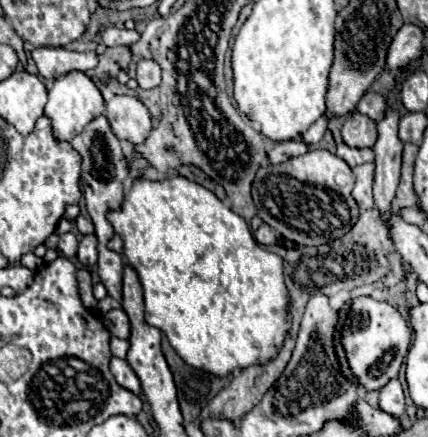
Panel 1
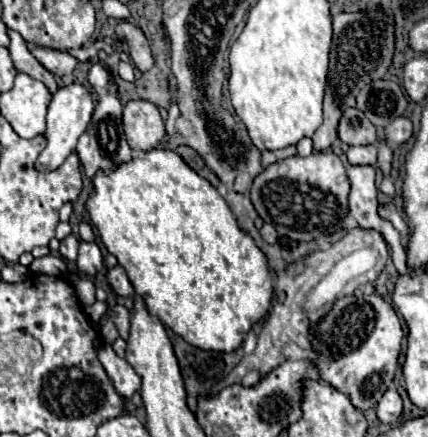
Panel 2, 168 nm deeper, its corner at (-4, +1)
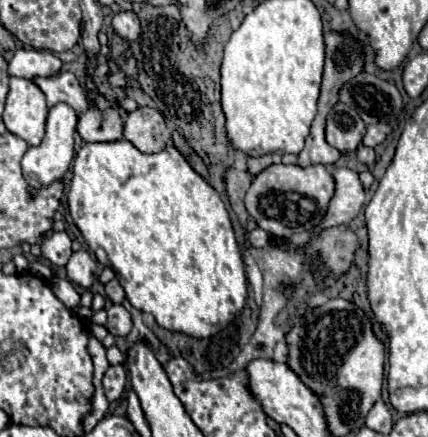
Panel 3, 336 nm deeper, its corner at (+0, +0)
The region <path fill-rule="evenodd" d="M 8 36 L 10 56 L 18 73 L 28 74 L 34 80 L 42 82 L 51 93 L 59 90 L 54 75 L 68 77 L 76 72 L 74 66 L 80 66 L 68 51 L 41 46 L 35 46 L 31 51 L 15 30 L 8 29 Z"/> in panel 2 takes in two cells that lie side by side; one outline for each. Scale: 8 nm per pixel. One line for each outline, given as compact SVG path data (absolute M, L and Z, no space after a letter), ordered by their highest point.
M8 29L8 36L10 37L10 56L18 73L28 74L34 80L42 82L51 93L57 92L59 86L56 84L56 80L54 80L54 75L44 69L44 66L41 66L40 62L34 58L22 36L15 30L10 29Z
M35 46L31 53L40 62L40 65L44 66L44 69L56 76L68 77L76 72L74 66L80 66L78 60L71 56L68 51Z

